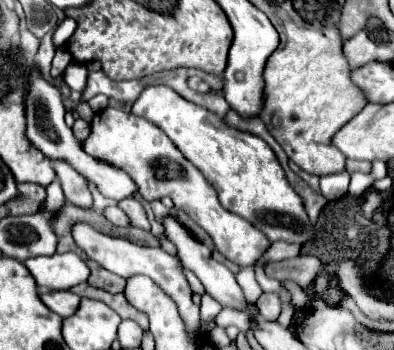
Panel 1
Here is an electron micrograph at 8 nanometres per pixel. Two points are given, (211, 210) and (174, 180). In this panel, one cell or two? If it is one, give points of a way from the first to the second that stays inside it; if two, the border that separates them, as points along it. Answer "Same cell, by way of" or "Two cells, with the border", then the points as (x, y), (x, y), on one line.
Same cell, by way of (190, 198)

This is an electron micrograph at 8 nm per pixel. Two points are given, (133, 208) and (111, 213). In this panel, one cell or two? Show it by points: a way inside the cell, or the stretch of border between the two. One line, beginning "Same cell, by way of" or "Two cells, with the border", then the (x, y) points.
Two cells, with the border (118, 205), (128, 215), (128, 218), (131, 220), (131, 225)

